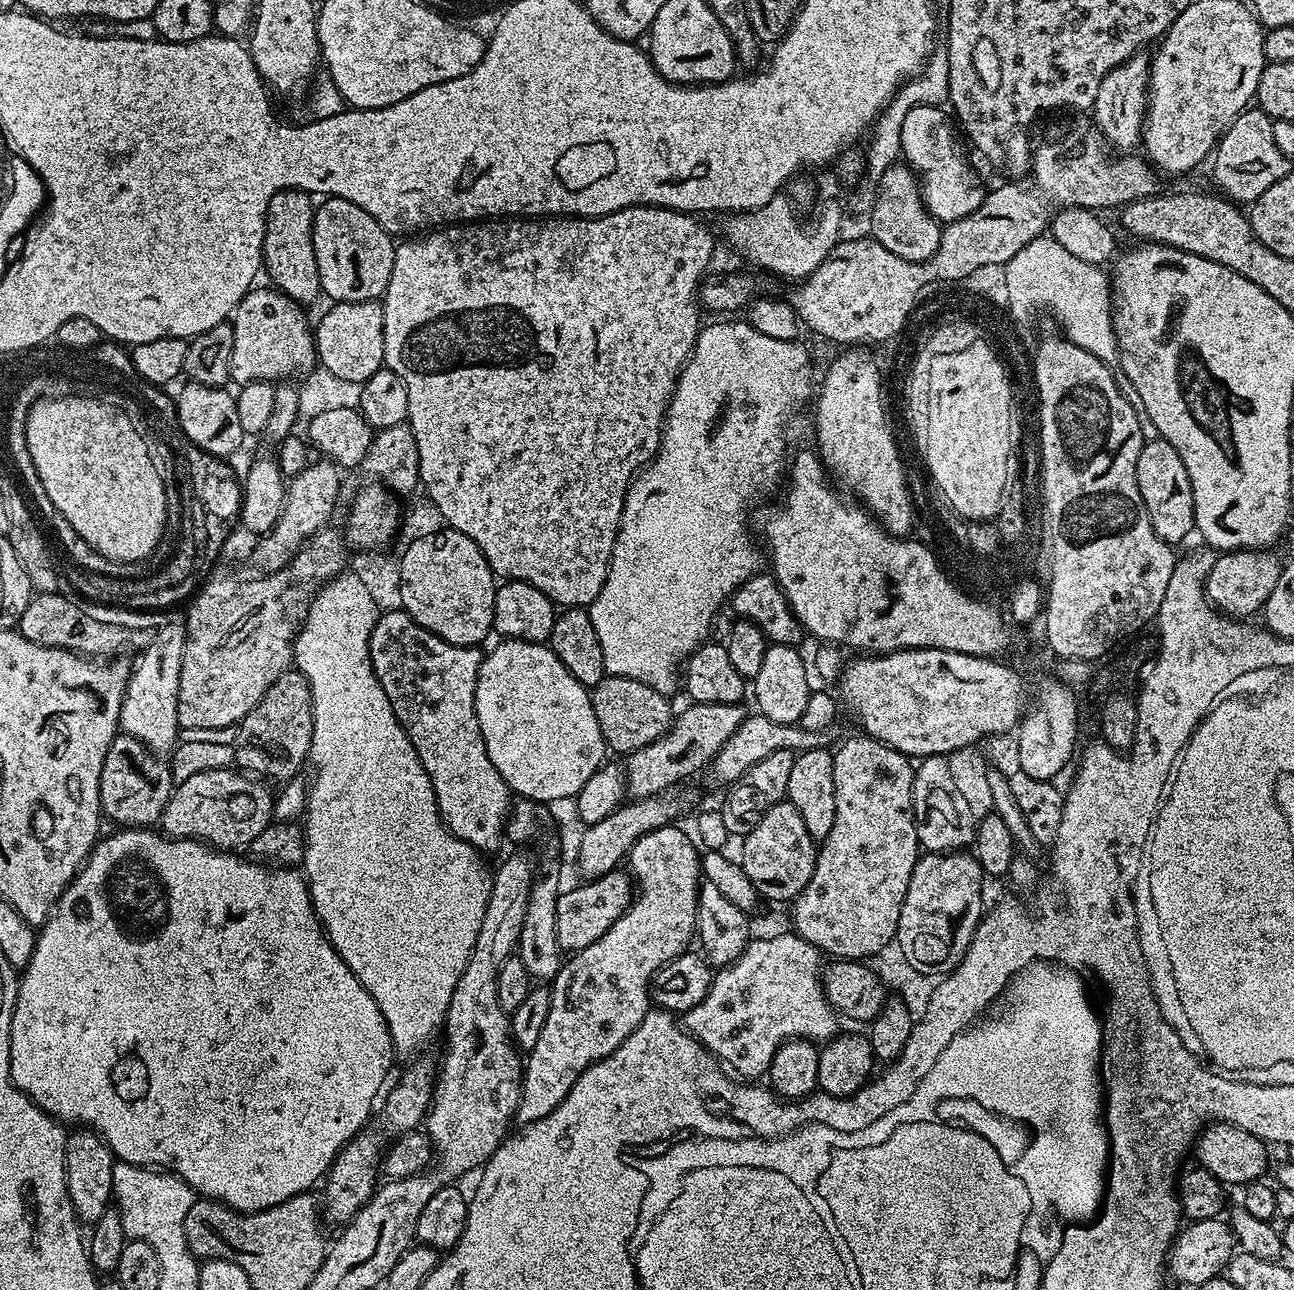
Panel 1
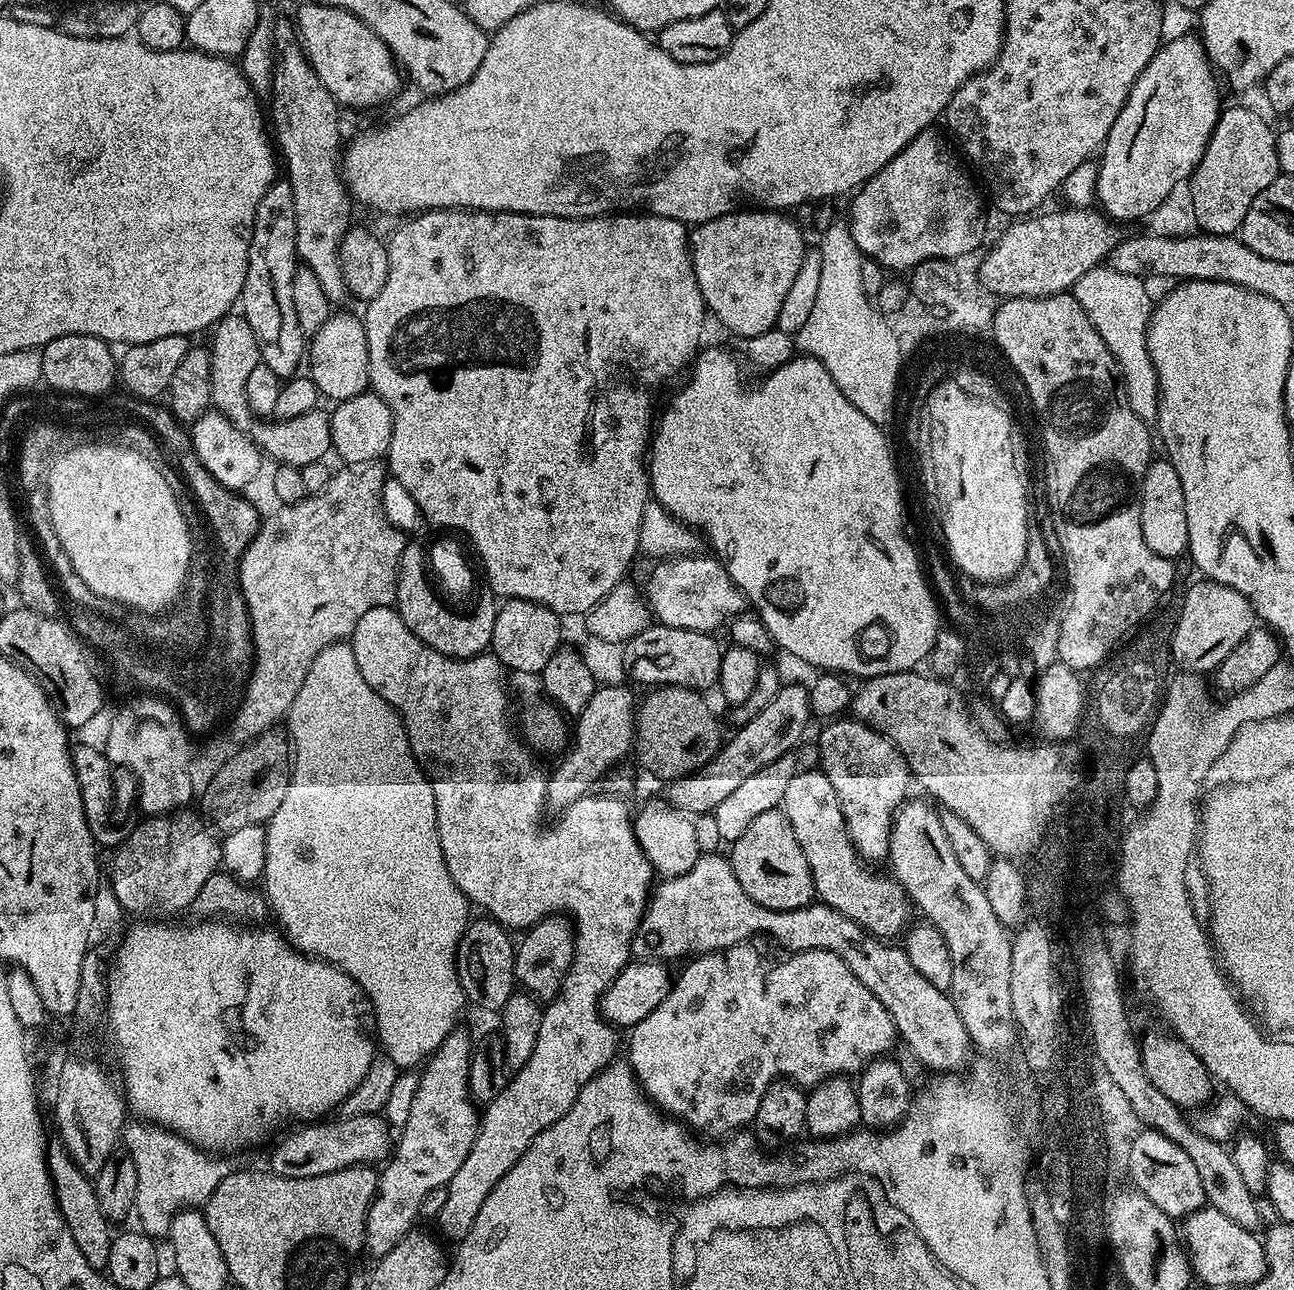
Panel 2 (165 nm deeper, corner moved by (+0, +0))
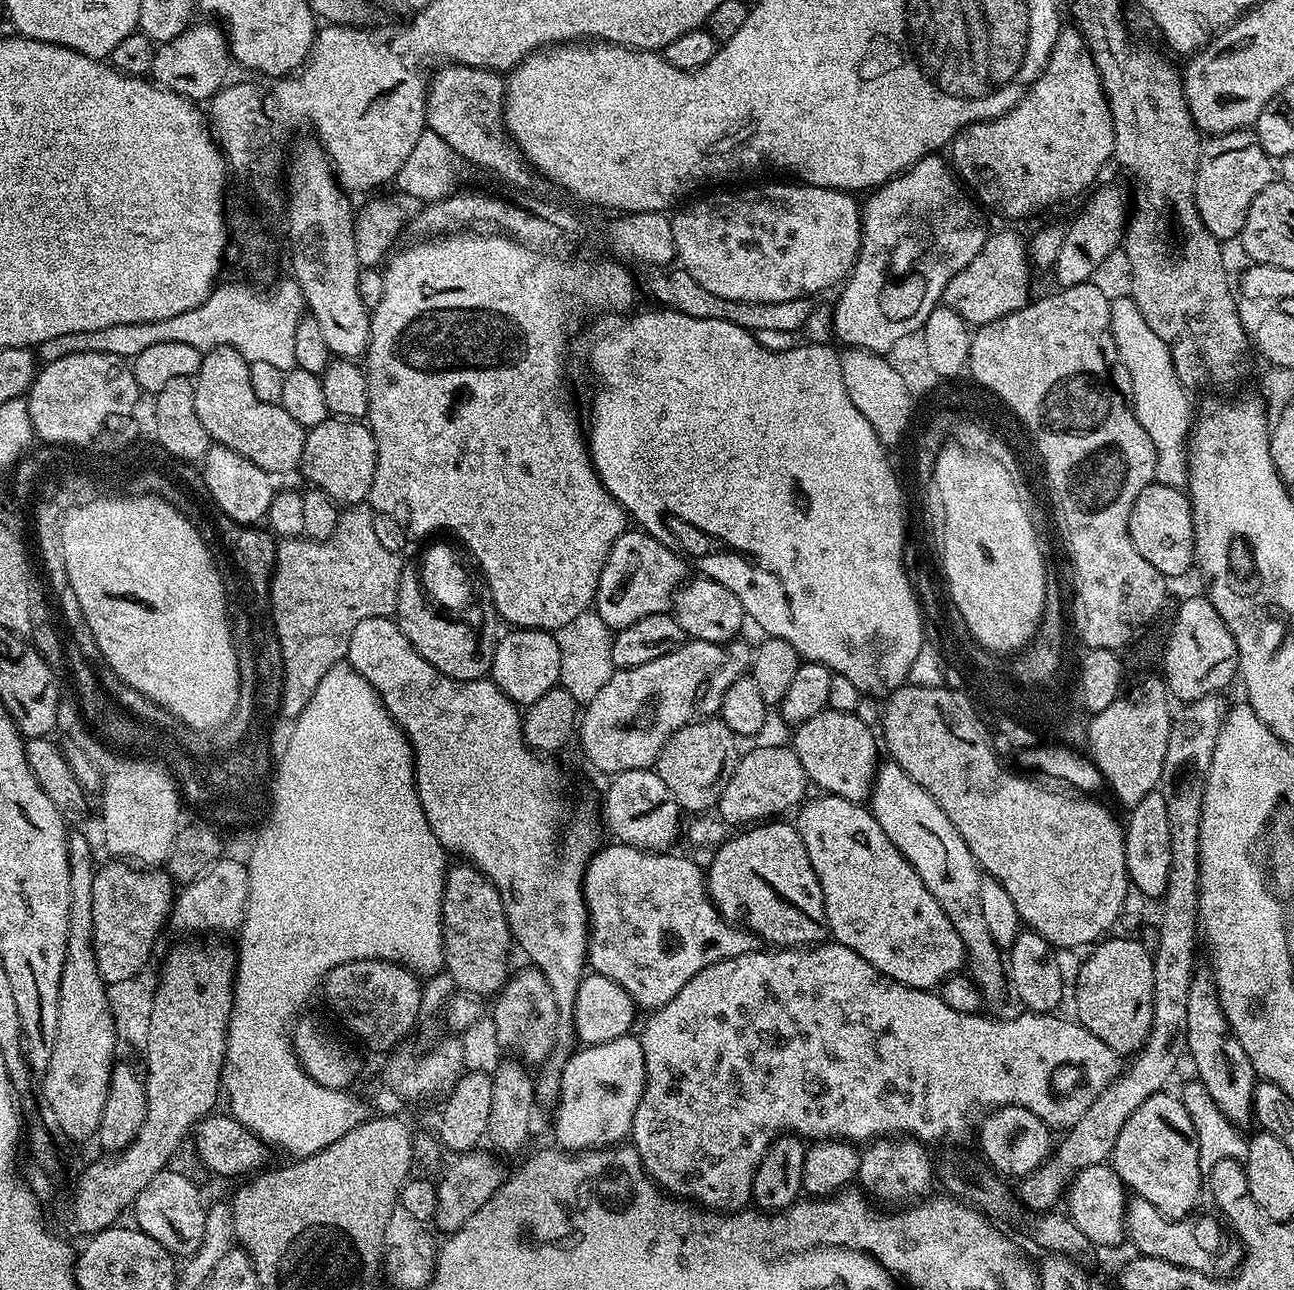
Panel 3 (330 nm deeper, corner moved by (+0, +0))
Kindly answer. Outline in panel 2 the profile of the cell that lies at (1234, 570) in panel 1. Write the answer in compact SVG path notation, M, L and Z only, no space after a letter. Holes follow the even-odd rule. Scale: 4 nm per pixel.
M1207 578L1197 579L1197 584L1188 588L1184 604L1179 605L1180 617L1176 620L1176 629L1172 635L1172 660L1188 674L1196 672L1215 673L1216 667L1250 634L1258 617L1252 610L1249 597L1243 596L1225 584L1219 584Z

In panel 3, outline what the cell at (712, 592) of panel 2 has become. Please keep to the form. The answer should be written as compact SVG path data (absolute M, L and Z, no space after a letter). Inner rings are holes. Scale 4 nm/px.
M643 530L632 531L624 531L612 543L594 601L594 611L613 630L625 628L659 612L667 613L671 609L677 588L685 583L689 575L689 565L679 552L670 550Z

